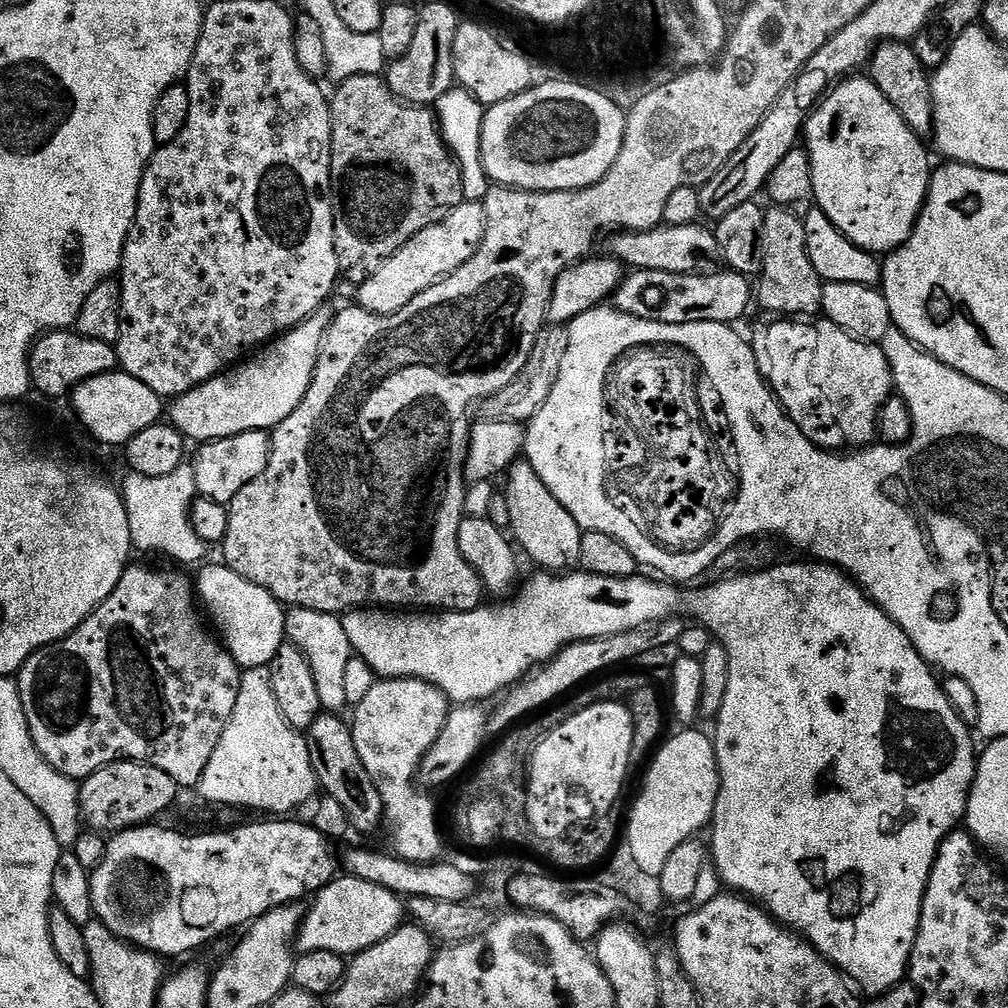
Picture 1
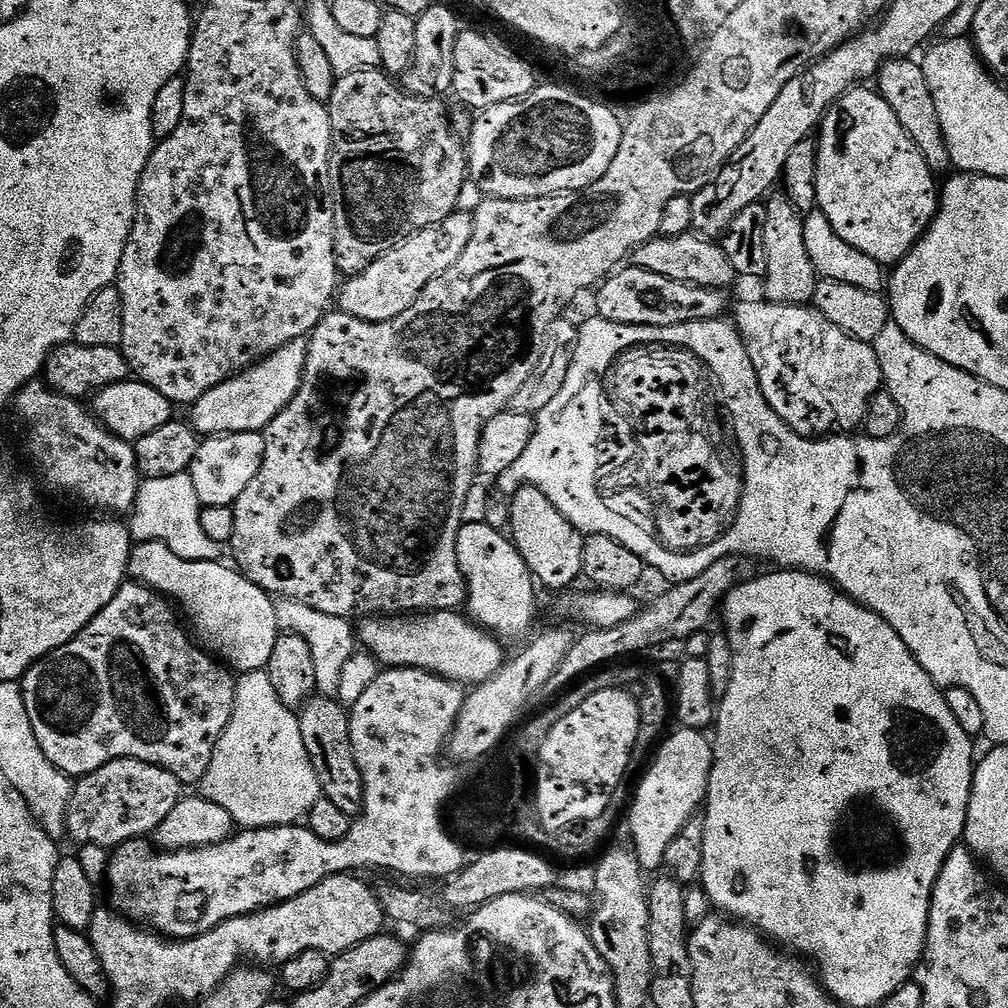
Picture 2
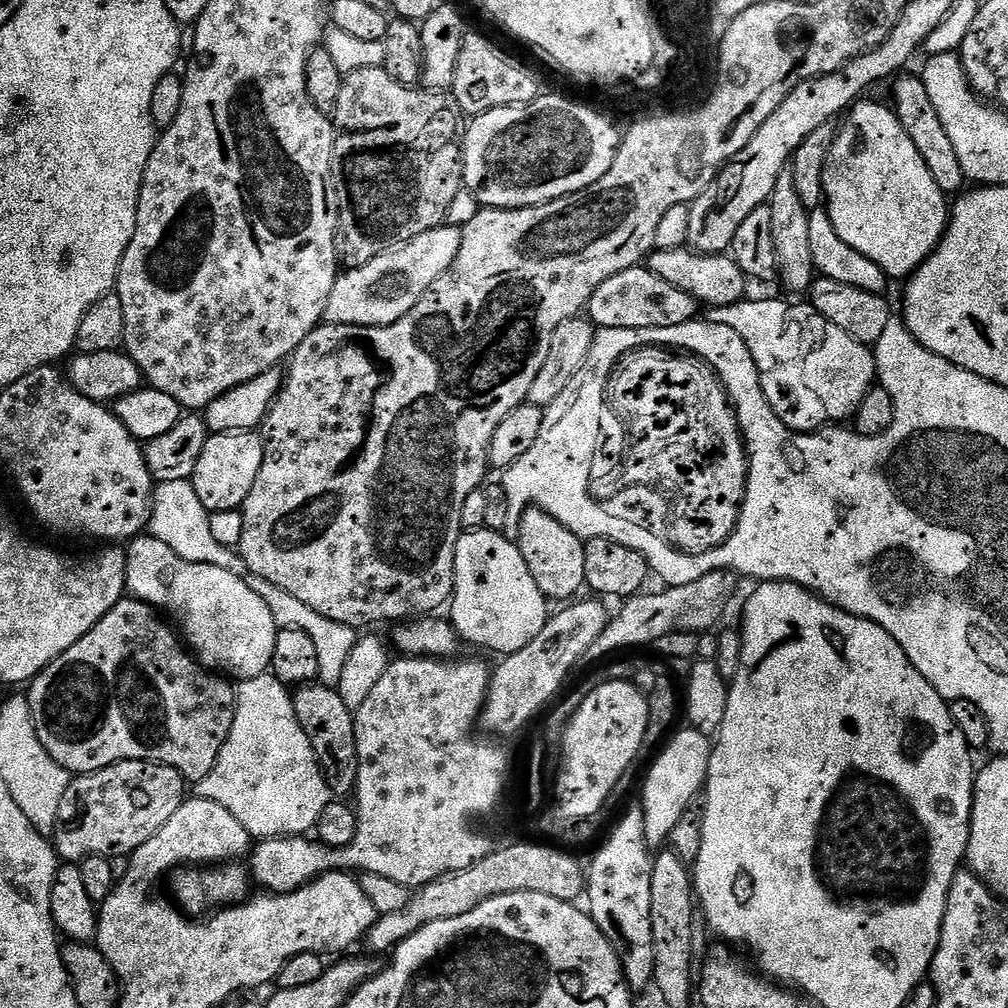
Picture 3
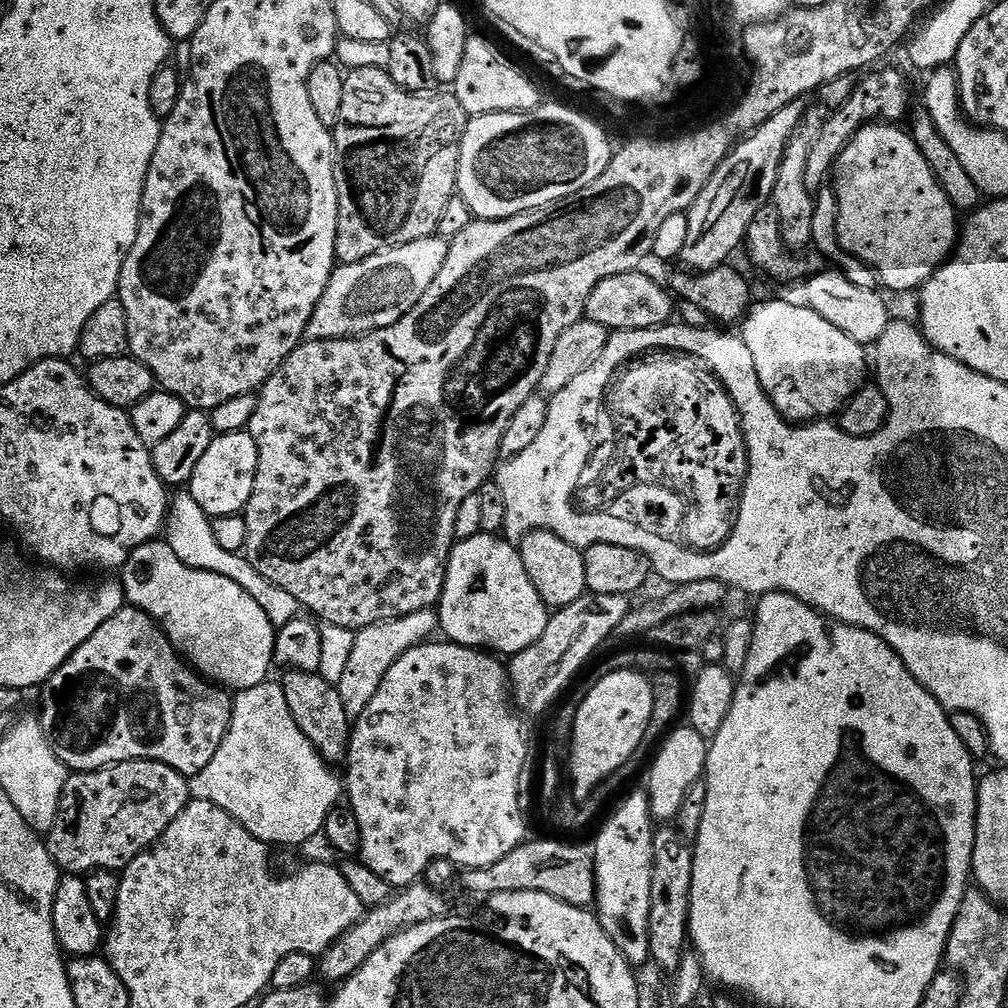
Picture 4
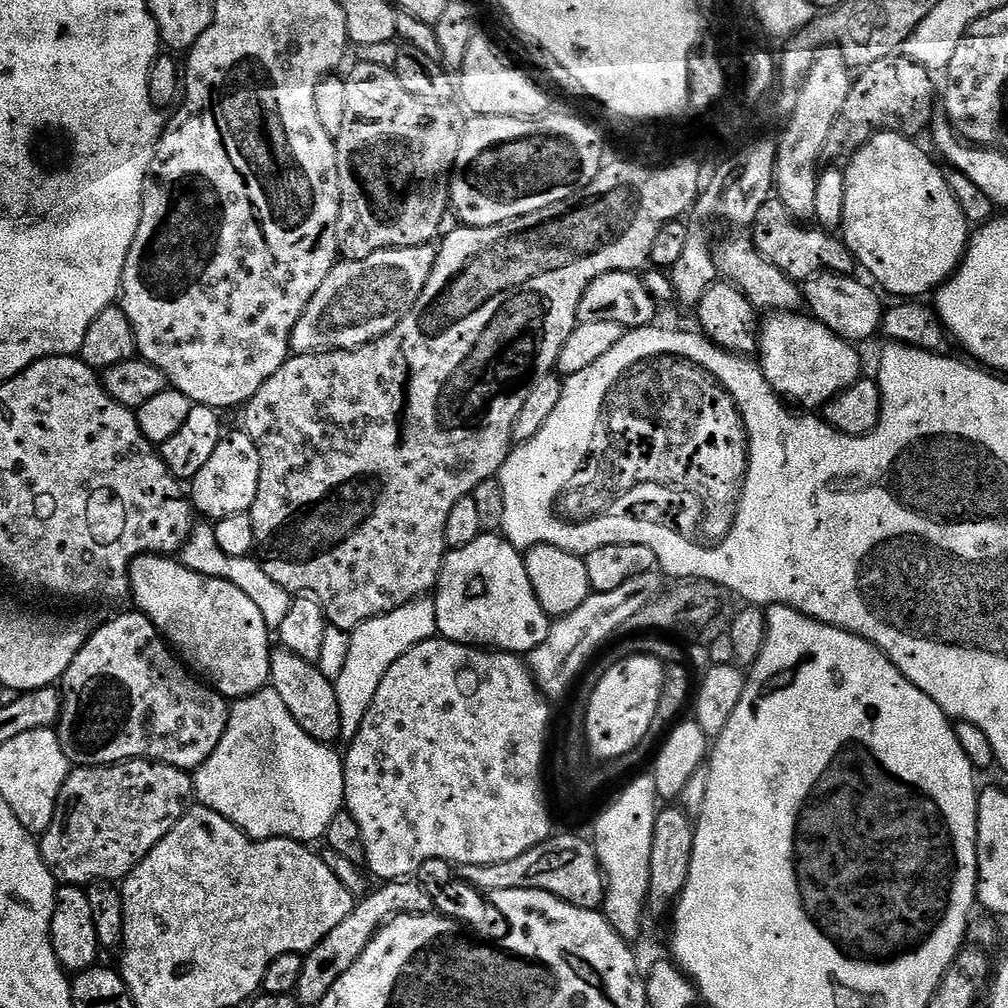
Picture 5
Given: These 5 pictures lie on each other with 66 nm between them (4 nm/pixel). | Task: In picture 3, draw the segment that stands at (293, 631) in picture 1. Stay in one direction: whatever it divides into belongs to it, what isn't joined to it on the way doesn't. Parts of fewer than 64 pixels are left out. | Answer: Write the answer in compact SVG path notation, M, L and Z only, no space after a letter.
M254 575L247 577L250 590L270 606L270 614L274 618L277 629L289 628L290 630L306 630L314 641L314 647L318 649L318 674L319 683L325 684L328 688L336 688L342 678L342 669L346 666L346 658L350 658L350 650L354 650L358 639L357 629L346 626L342 622L330 622L330 618L322 618L318 610L310 610L294 594L286 594L286 590L276 588L274 582L266 582L266 578L258 578Z

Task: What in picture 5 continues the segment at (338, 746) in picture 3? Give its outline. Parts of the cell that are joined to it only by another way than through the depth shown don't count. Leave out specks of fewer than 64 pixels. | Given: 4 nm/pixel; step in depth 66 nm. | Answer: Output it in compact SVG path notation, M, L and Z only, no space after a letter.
M277 647L270 658L270 686L282 698L286 710L294 714L294 722L323 744L335 745L340 740L342 730L342 714L338 710L338 694L336 685L326 674L322 674L319 664L306 662L306 658L298 658L290 650Z

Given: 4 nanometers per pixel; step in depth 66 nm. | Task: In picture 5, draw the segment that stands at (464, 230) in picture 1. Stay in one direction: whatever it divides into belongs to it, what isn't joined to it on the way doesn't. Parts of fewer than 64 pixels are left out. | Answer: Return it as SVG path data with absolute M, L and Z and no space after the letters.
M423 244L413 248L391 248L370 254L370 258L361 260L344 260L338 262L326 274L326 282L318 286L318 294L310 298L310 306L298 318L298 326L294 326L292 331L291 351L295 355L314 354L315 352L337 352L338 350L350 350L360 348L363 344L377 340L379 336L384 336L418 302L426 282L430 278L430 270L434 270L436 261L436 248L432 244Z

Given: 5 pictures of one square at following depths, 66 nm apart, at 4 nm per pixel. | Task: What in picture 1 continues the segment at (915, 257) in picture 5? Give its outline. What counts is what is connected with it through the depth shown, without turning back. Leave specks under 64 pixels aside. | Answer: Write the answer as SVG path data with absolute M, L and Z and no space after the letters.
M853 74L835 85L804 123L802 144L808 149L812 166L815 207L824 211L843 236L873 254L890 253L907 242L928 200L934 164L928 161L925 141L906 126L902 114L890 106L886 94L878 90L873 80L864 74Z

